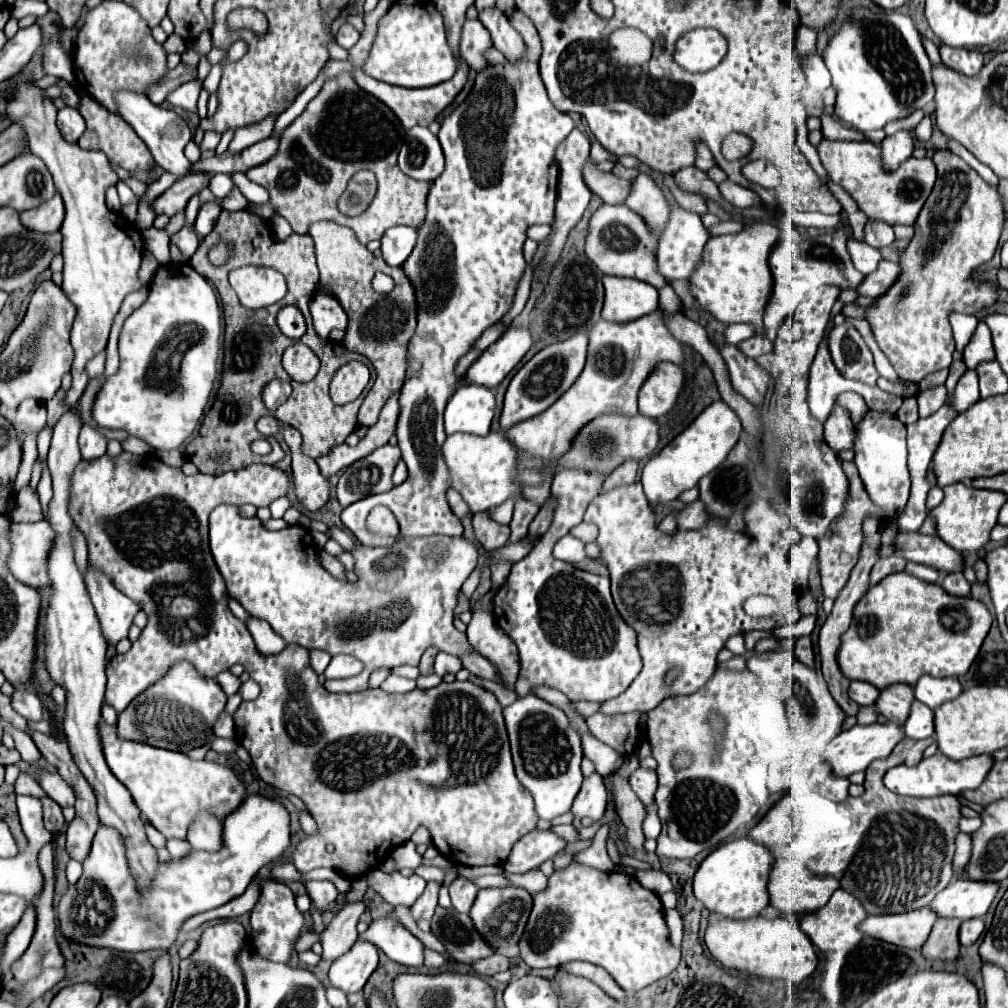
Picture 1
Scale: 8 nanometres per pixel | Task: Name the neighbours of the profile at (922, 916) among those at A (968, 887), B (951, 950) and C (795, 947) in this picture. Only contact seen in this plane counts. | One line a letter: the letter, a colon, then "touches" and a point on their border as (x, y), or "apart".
A: touches (932, 911)
B: touches (930, 933)
C: apart

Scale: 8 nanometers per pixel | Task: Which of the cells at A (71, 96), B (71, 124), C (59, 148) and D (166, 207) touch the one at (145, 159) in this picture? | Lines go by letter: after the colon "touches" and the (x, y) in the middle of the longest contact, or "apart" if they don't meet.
A: touches (80, 101)
B: touches (85, 124)
C: touches (95, 150)
D: apart

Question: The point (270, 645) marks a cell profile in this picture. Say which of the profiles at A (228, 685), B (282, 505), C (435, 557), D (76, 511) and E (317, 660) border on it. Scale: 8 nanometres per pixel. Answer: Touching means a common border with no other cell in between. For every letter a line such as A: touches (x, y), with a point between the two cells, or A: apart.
A: apart
B: apart
C: touches (271, 627)
D: touches (255, 643)
E: apart

